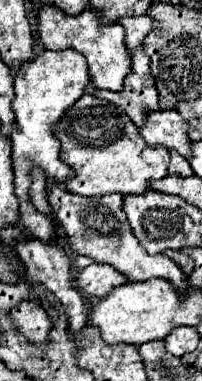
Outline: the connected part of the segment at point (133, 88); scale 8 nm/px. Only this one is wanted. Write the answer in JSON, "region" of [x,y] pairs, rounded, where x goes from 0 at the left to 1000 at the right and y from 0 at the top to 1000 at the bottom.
{"region":[[[703,126],[644,131],[644,152],[653,152],[653,178],[614,205],[614,231],[594,241],[475,231],[465,252],[564,268],[653,310],[673,331],[693,331],[713,325],[723,283],[782,289],[782,236],[743,189],[743,157],[723,152],[713,131]]]}

